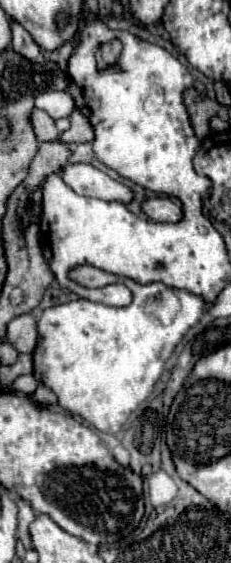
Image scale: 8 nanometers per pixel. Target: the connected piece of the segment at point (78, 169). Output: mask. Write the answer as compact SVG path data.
M65 164L63 182L81 196L93 196L101 200L117 200L129 204L135 196L133 188L113 180L91 164Z

